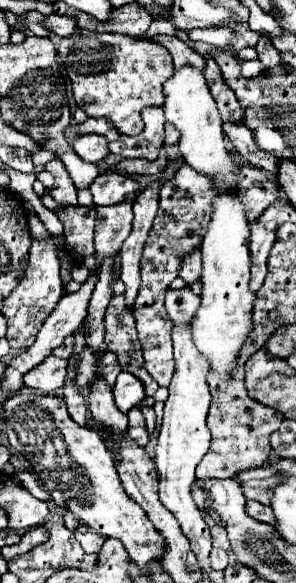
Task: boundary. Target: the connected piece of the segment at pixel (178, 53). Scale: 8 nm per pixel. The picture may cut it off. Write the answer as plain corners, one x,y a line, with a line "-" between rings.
155,36
155,40
159,44
163,44
173,54
173,66
175,68
181,68
181,66
187,66
187,64
195,66
195,68
201,68
201,70
205,68
205,58
197,50
189,48
177,36

